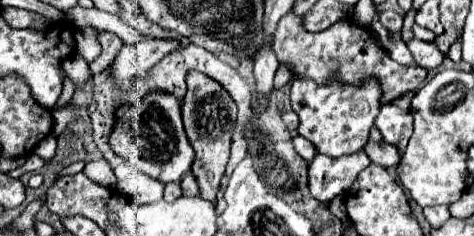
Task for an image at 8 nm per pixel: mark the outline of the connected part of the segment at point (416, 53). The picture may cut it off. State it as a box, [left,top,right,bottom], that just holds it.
[408,40,444,68]

